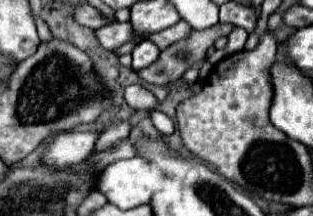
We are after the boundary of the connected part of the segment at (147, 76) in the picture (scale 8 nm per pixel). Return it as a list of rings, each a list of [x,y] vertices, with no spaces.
[[[217,23],[209,29],[203,31],[191,31],[185,39],[169,45],[167,49],[161,51],[157,63],[137,71],[143,81],[153,83],[153,85],[169,85],[177,81],[189,67],[205,59],[207,49],[213,47],[213,43],[219,37],[227,37],[235,25],[231,23]]]

